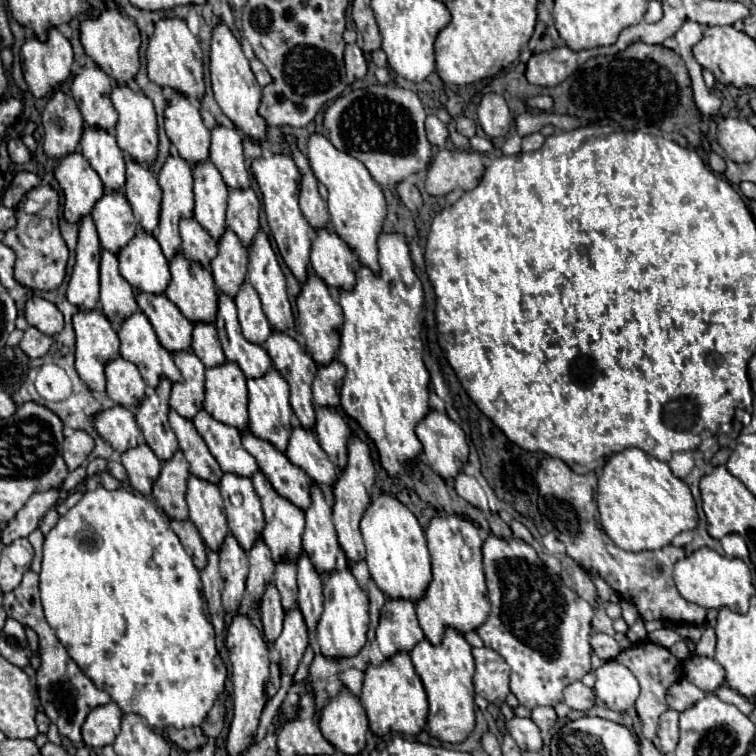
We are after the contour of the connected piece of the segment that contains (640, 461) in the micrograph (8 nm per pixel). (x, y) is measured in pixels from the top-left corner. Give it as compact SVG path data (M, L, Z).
M626 448L614 454L598 478L598 512L610 540L628 552L660 550L684 530L694 530L698 524L696 504L684 480L670 472L666 462L656 460L638 448Z

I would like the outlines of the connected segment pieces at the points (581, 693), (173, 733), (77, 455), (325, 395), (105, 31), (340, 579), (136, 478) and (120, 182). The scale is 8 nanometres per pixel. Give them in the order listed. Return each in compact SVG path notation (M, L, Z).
M574 682L570 684L566 690L564 690L564 702L572 708L572 710L590 710L596 702L596 696L594 696L594 690L592 688L586 688L582 682Z
M192 726L192 728L168 728L168 738L182 750L190 752L194 748L200 748L202 744L206 744L206 738L202 734L200 726Z
M74 430L64 442L64 460L66 460L68 470L72 472L78 466L82 466L86 462L88 454L92 452L92 448L94 448L92 436L84 430Z
M334 360L328 366L320 366L318 368L318 376L316 376L314 384L312 384L314 404L316 406L338 408L344 374L346 374L346 370L344 370L344 366L338 360Z
M106 10L100 18L84 20L80 26L80 40L86 54L94 60L94 64L104 70L116 84L126 86L140 70L140 32L136 24L126 18L118 10Z
M350 568L324 574L322 586L324 586L324 612L322 612L318 628L316 628L316 640L320 644L322 656L352 658L366 644L366 632L368 632L368 624L370 624L368 596L362 592L358 582L354 580Z
M138 444L138 448L132 448L122 454L122 464L128 470L130 484L140 494L148 496L152 494L152 484L160 476L162 462L156 458L156 454L150 450L148 444Z
M86 126L80 152L104 182L106 192L122 192L126 182L126 160L114 136L100 128L92 130Z

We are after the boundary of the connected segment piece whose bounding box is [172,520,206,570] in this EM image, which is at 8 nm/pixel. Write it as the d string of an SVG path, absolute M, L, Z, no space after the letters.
M172 520L172 530L180 538L184 550L192 556L198 570L206 568L206 544L190 520Z

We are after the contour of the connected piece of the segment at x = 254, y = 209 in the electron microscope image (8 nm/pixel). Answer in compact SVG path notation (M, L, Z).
M230 188L226 220L228 220L230 230L236 232L242 246L248 250L254 244L256 232L260 230L258 214L260 214L260 202L252 188L246 188L246 190Z

